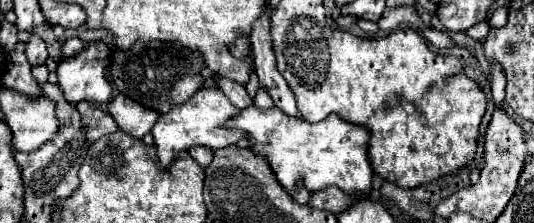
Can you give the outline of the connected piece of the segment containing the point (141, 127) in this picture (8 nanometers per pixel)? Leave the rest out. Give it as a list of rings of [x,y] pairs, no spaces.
[[[117,94],[107,104],[107,112],[115,118],[115,122],[119,124],[119,130],[129,134],[131,138],[141,138],[147,132],[151,132],[155,120],[159,118],[159,112],[151,108],[143,108],[141,104],[137,104],[135,100],[123,94]]]

